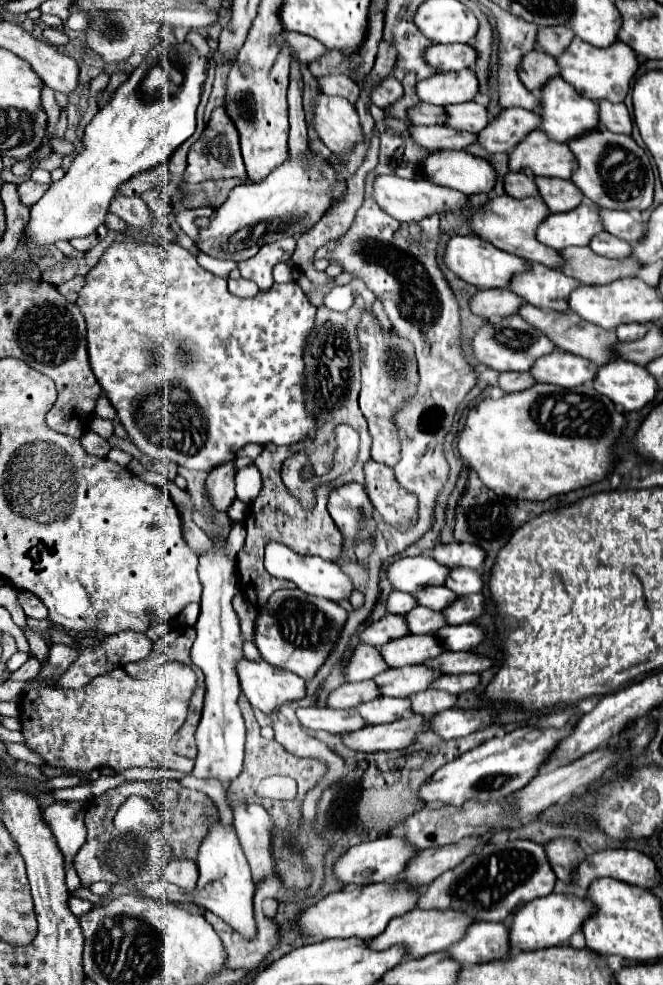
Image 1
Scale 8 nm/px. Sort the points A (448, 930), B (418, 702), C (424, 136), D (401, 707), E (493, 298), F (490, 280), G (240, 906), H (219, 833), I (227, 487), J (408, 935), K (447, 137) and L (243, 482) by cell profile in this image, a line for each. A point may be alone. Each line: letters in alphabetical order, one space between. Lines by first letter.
A J
B
C K
D
E
F
G H
I
L

